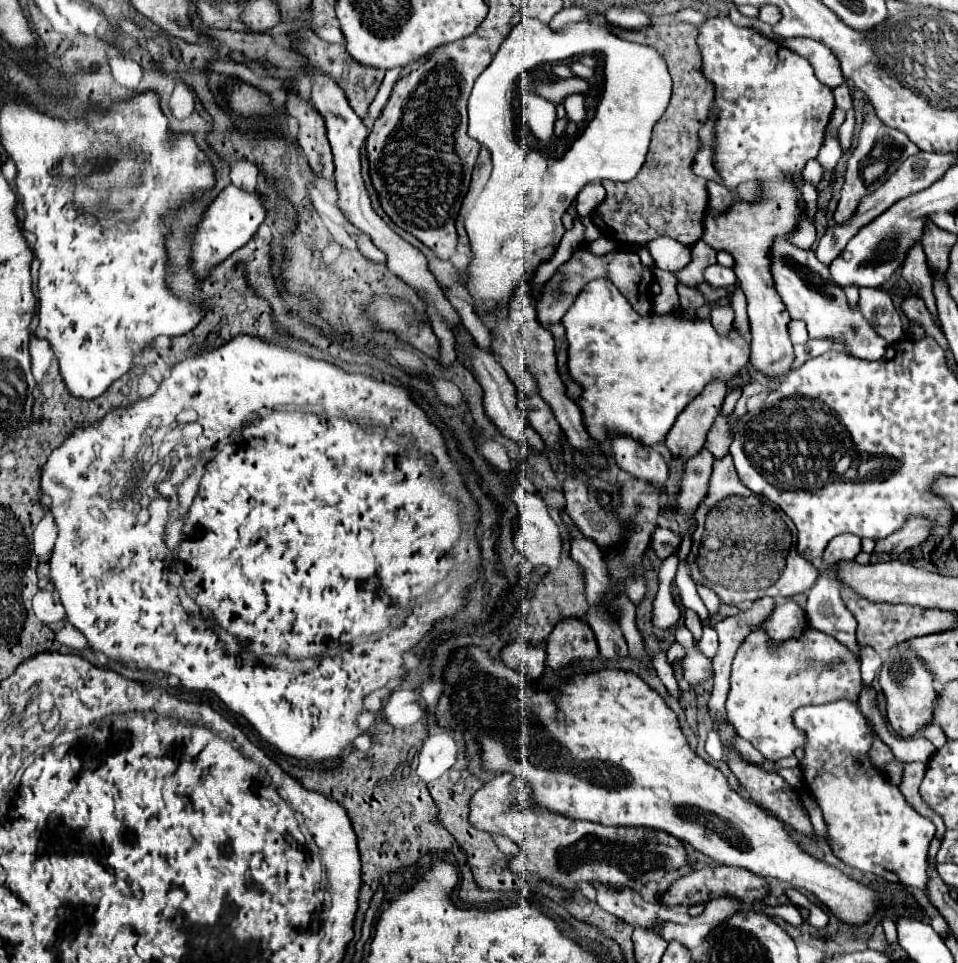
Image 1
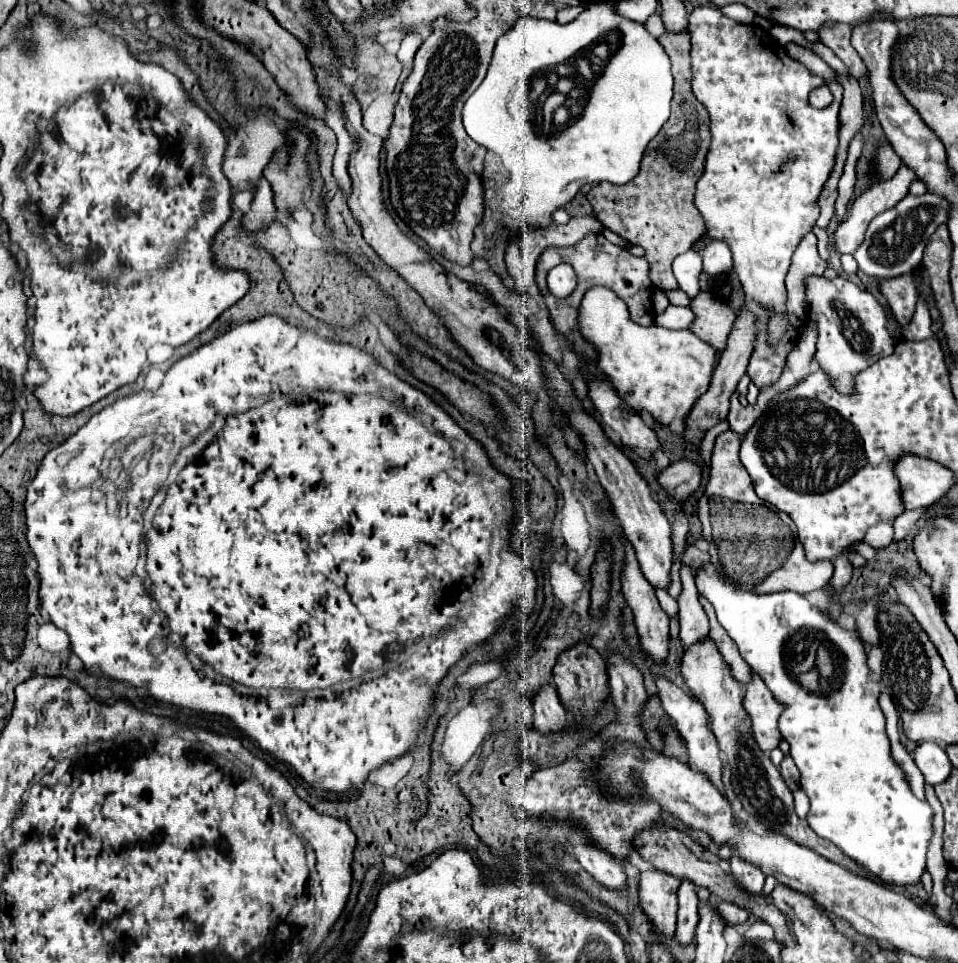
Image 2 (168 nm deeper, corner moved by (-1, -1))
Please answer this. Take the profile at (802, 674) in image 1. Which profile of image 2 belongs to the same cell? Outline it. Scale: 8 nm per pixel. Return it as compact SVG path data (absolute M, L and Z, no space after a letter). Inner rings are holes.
M751 675L751 681L743 687L743 709L751 719L751 733L755 743L763 747L763 753L771 753L783 741L779 735L777 719L783 713L783 703L779 703L759 675Z

